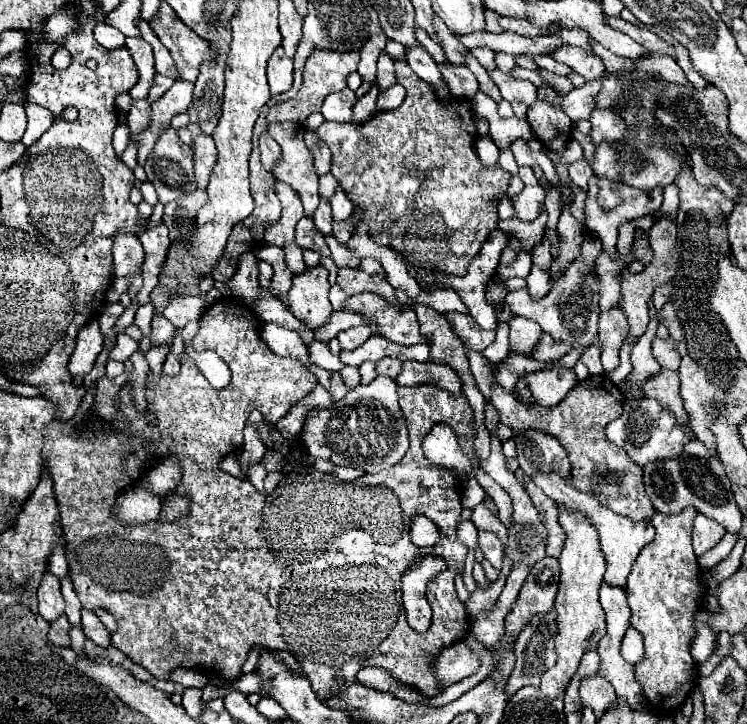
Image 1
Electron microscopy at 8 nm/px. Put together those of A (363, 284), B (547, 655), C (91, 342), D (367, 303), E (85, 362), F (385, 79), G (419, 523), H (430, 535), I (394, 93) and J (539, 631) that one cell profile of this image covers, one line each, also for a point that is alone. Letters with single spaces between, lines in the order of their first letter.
A
B J
C E
D
F
G H
I

